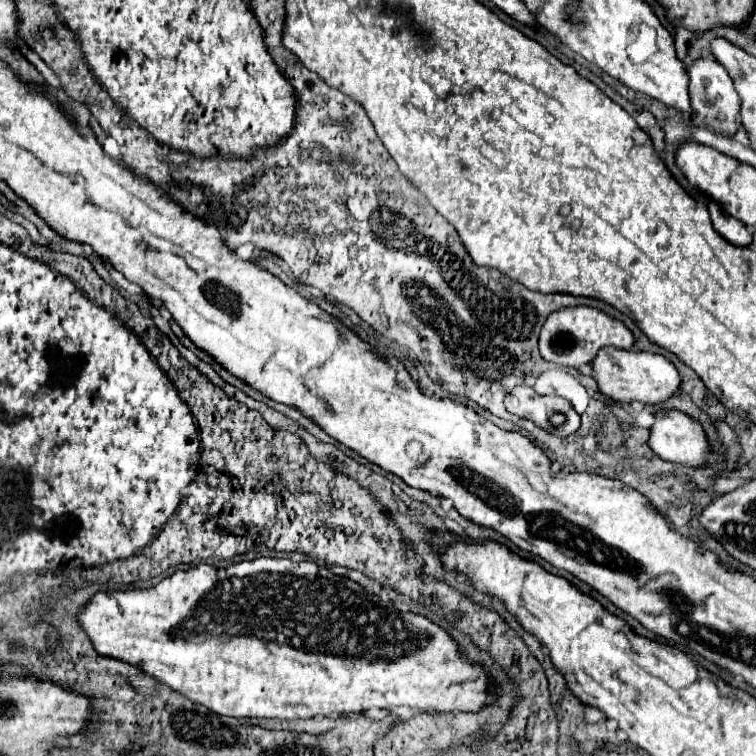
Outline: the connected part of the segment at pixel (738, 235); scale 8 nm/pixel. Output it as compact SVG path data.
M709 202L709 214L713 220L713 228L735 246L749 246L753 236L743 222L729 216L717 202Z

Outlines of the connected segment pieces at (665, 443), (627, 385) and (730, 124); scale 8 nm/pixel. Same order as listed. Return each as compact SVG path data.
M657 410L655 424L649 430L649 448L663 460L681 462L685 466L705 464L705 454L709 452L703 428L681 410Z
M605 346L597 352L591 368L599 392L615 402L639 400L645 404L659 404L665 402L669 396L673 396L681 382L677 368L665 356L653 352L641 352L641 350L621 350L621 348Z
M705 56L705 58L697 58L693 60L693 64L689 66L689 94L691 94L691 106L693 106L693 122L697 126L711 126L711 130L719 132L719 134L735 134L739 128L739 94L733 88L733 82L727 74L727 70L713 58L713 56Z

